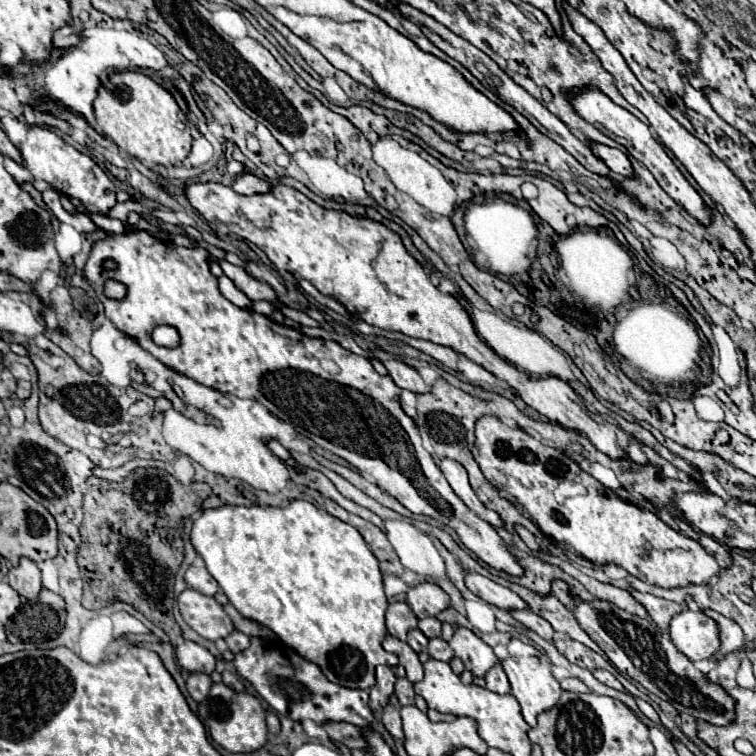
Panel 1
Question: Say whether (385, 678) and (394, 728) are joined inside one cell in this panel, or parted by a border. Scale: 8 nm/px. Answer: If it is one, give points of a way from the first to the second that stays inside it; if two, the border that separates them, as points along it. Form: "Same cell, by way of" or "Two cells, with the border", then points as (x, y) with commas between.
Two cells, with the border (379, 716), (386, 708), (386, 705), (388, 704), (390, 697), (393, 694), (395, 694)

